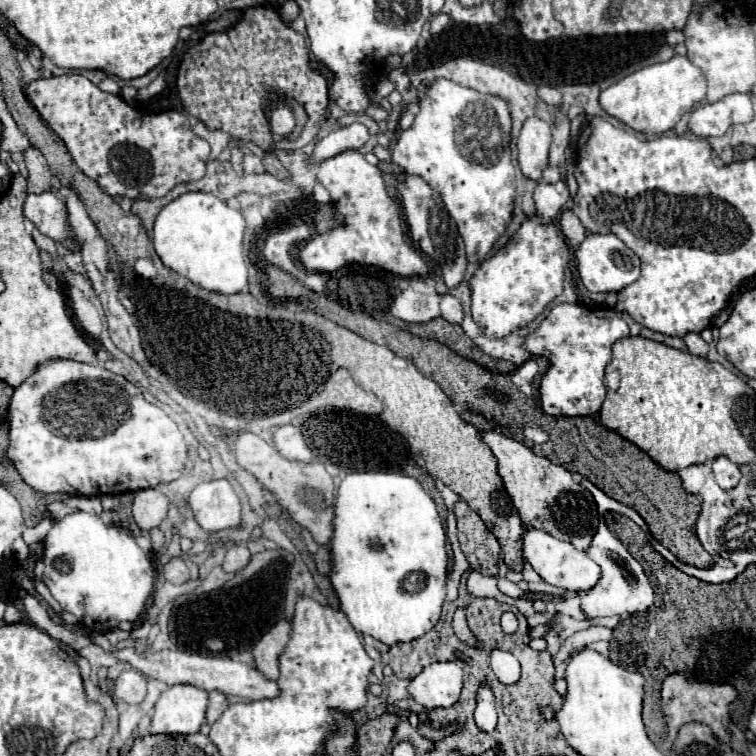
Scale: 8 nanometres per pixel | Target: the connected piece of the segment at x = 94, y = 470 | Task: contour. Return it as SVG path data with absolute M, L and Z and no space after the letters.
M46 360L34 368L34 372L14 390L14 396L8 406L8 420L10 420L10 446L8 446L8 458L14 462L16 470L24 478L28 486L32 486L38 492L44 494L70 494L70 496L102 496L102 494L120 494L120 492L136 492L142 488L154 488L158 484L174 482L184 472L186 462L186 442L178 430L178 426L154 404L146 402L142 392L130 384L124 376L118 376L104 366L88 366L84 362L76 360Z

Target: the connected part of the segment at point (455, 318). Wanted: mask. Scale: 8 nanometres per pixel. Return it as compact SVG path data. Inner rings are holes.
M452 294L442 296L440 312L442 312L442 318L446 318L450 324L460 324L462 322L462 306Z

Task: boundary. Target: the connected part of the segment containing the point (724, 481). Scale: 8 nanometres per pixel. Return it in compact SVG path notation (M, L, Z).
M726 456L714 458L712 472L714 472L714 478L716 478L718 486L724 488L724 490L732 490L738 484L738 480L740 480L740 468L738 468L738 464L730 462Z

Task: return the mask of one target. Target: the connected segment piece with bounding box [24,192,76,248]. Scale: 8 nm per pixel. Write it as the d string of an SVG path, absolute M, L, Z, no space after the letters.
M52 192L28 194L24 202L24 216L46 236L56 242L64 242L66 248L74 248L76 242L68 230L68 214L62 200Z

